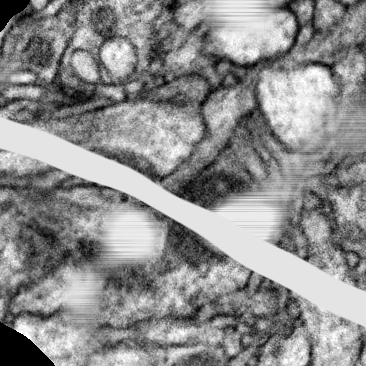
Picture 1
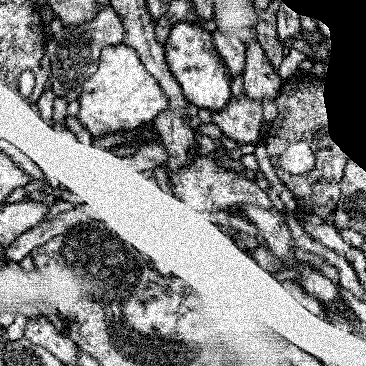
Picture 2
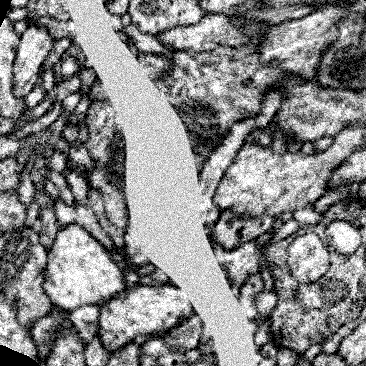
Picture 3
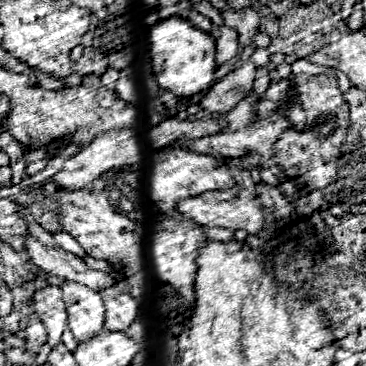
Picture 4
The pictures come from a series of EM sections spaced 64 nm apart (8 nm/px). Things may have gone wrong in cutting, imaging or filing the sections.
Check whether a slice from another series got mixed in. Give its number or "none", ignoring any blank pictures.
none

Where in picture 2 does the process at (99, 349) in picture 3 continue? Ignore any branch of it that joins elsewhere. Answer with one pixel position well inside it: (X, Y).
(180, 11)

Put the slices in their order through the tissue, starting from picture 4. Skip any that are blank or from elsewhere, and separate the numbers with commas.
4, 2, 1, 3

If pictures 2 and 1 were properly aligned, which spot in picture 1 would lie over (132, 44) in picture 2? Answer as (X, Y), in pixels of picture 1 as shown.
(321, 60)

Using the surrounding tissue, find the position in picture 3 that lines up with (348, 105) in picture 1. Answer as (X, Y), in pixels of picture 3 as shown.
(27, 278)

